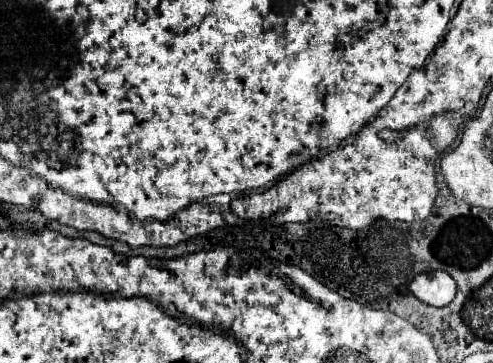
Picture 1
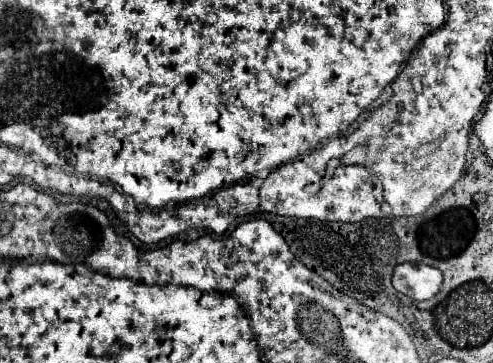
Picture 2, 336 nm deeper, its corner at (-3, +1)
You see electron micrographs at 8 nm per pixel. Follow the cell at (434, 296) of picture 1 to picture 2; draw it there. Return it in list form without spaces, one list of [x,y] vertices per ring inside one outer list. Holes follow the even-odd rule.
[[[397,264],[393,270],[393,286],[397,292],[413,300],[429,300],[441,288],[441,270],[425,264]]]

